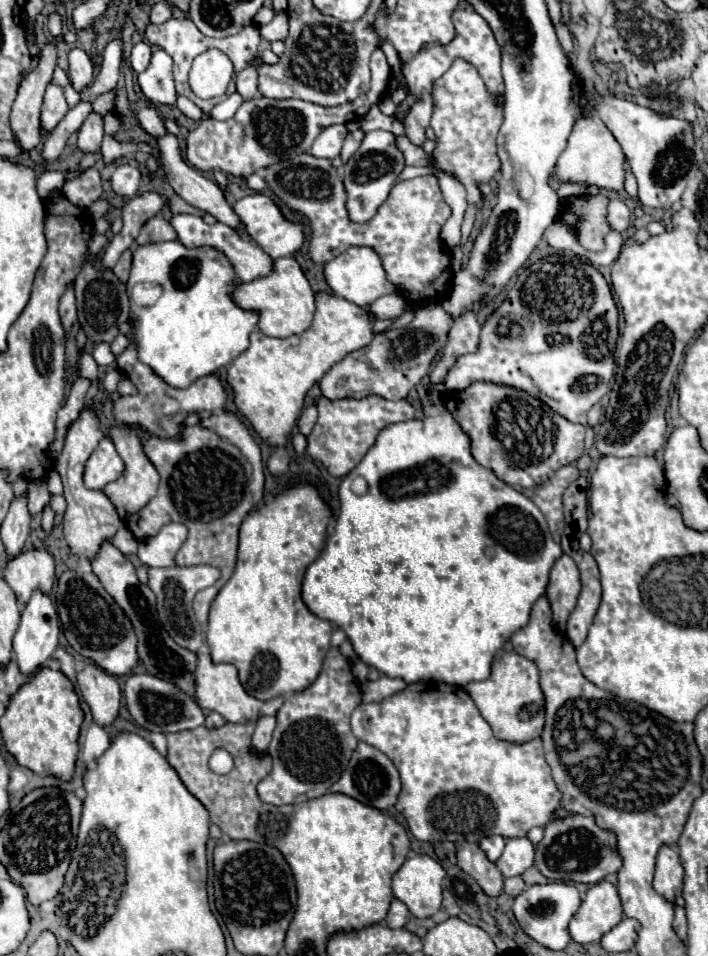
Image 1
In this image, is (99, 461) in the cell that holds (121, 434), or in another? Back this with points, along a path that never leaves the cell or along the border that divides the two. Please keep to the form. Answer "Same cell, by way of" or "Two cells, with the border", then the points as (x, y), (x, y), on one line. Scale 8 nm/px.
Two cells, with the border (103, 491), (104, 486), (117, 480), (125, 468), (124, 461), (120, 458), (120, 454), (118, 454), (110, 438)

